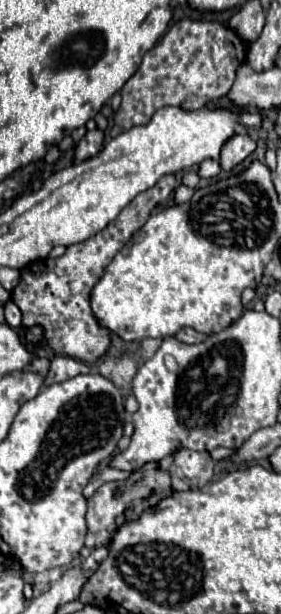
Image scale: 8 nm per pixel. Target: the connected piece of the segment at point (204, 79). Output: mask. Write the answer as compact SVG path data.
M190 18L176 22L162 40L146 52L136 74L120 90L122 104L116 111L115 124L120 124L123 130L144 124L160 106L182 106L186 110L204 108L210 100L228 94L244 58L242 38L234 30L218 22L198 22Z

